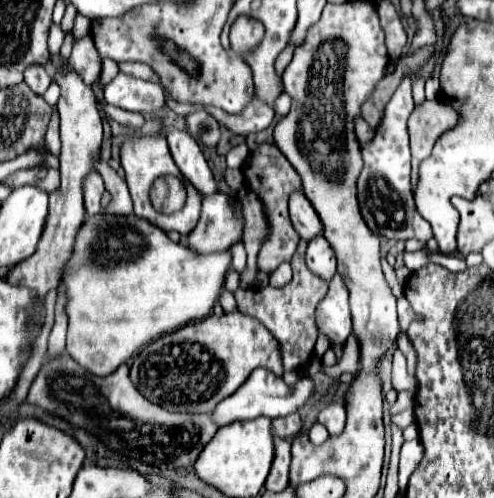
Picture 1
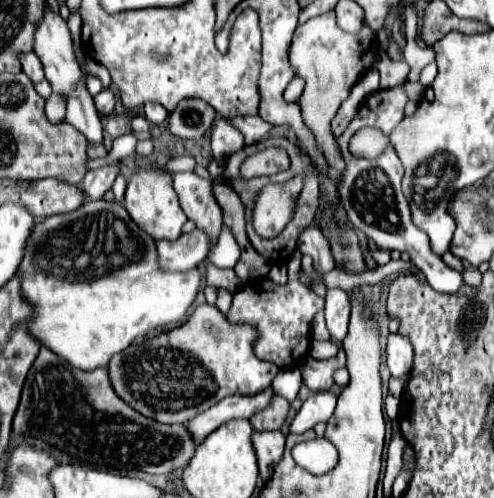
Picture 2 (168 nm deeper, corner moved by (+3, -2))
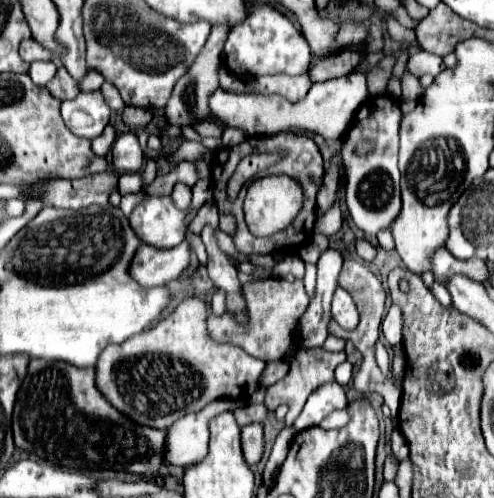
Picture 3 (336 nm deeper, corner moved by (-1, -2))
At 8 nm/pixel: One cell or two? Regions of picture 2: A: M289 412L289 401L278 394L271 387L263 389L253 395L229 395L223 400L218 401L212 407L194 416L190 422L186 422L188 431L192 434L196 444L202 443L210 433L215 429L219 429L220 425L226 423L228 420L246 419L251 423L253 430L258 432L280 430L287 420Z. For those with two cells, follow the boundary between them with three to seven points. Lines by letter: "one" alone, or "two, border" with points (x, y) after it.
A: two, border (274, 393), (270, 402), (258, 412), (255, 412), (249, 419)

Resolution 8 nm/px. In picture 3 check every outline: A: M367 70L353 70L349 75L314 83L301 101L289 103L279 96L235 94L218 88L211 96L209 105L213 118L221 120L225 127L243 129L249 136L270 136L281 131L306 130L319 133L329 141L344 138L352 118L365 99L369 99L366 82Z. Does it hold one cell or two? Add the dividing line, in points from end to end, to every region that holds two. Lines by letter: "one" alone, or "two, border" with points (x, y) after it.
A: one

